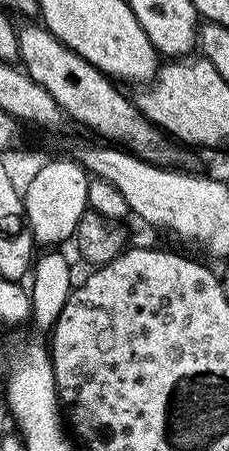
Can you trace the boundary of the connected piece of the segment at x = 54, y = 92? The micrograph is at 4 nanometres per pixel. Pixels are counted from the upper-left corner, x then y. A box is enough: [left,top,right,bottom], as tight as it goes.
[17,22,174,165]

